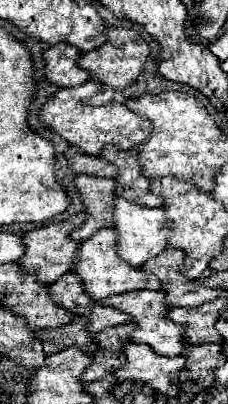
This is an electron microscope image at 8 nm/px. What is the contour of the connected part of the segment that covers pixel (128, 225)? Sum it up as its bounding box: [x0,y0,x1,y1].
[113,197,169,267]

